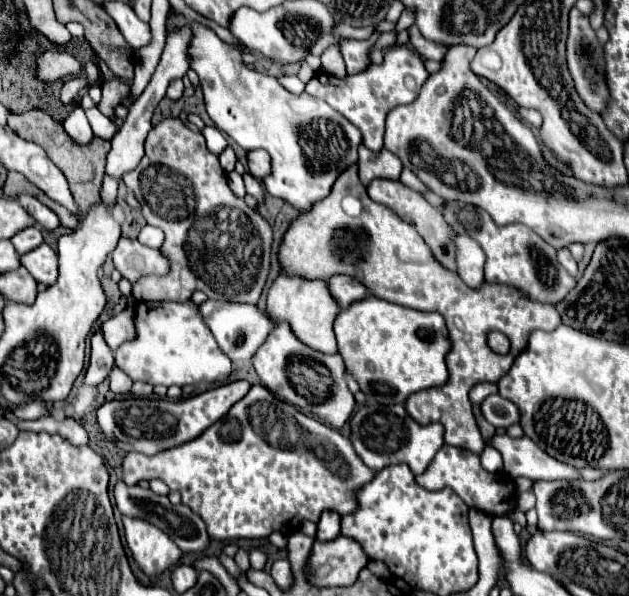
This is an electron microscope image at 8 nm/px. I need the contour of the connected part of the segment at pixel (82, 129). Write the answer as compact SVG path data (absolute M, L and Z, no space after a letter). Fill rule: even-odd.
M74 109L64 121L64 129L76 143L90 143L90 123L82 109Z

